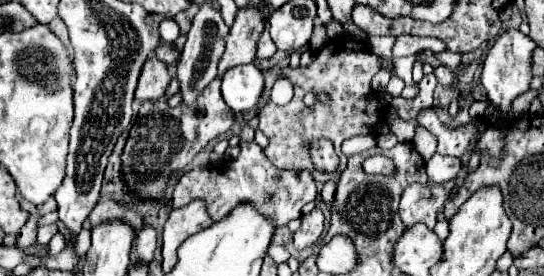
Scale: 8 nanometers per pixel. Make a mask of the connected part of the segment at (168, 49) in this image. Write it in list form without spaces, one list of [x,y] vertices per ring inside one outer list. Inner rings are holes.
[[[161,38],[159,46],[157,46],[157,50],[155,50],[155,56],[157,56],[161,62],[165,62],[169,68],[175,68],[181,54],[179,54],[179,50],[175,48],[175,44],[169,44],[169,42],[165,42],[165,40]]]

